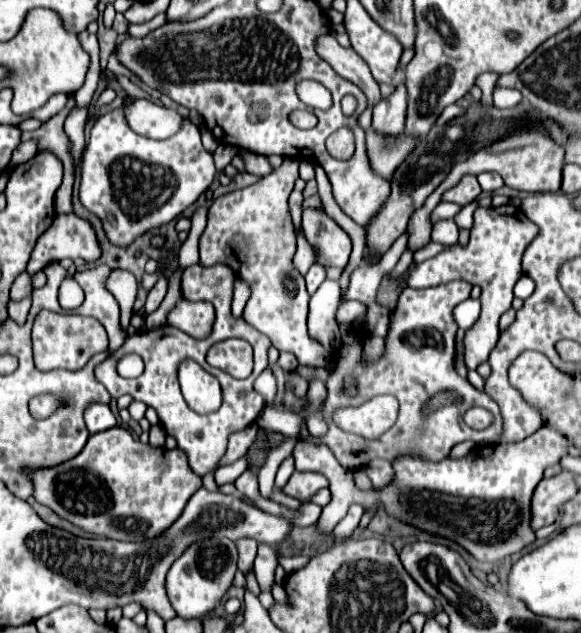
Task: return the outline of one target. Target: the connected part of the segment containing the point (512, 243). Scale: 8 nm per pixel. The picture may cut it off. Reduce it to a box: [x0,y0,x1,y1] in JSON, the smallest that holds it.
[408,205,538,371]

